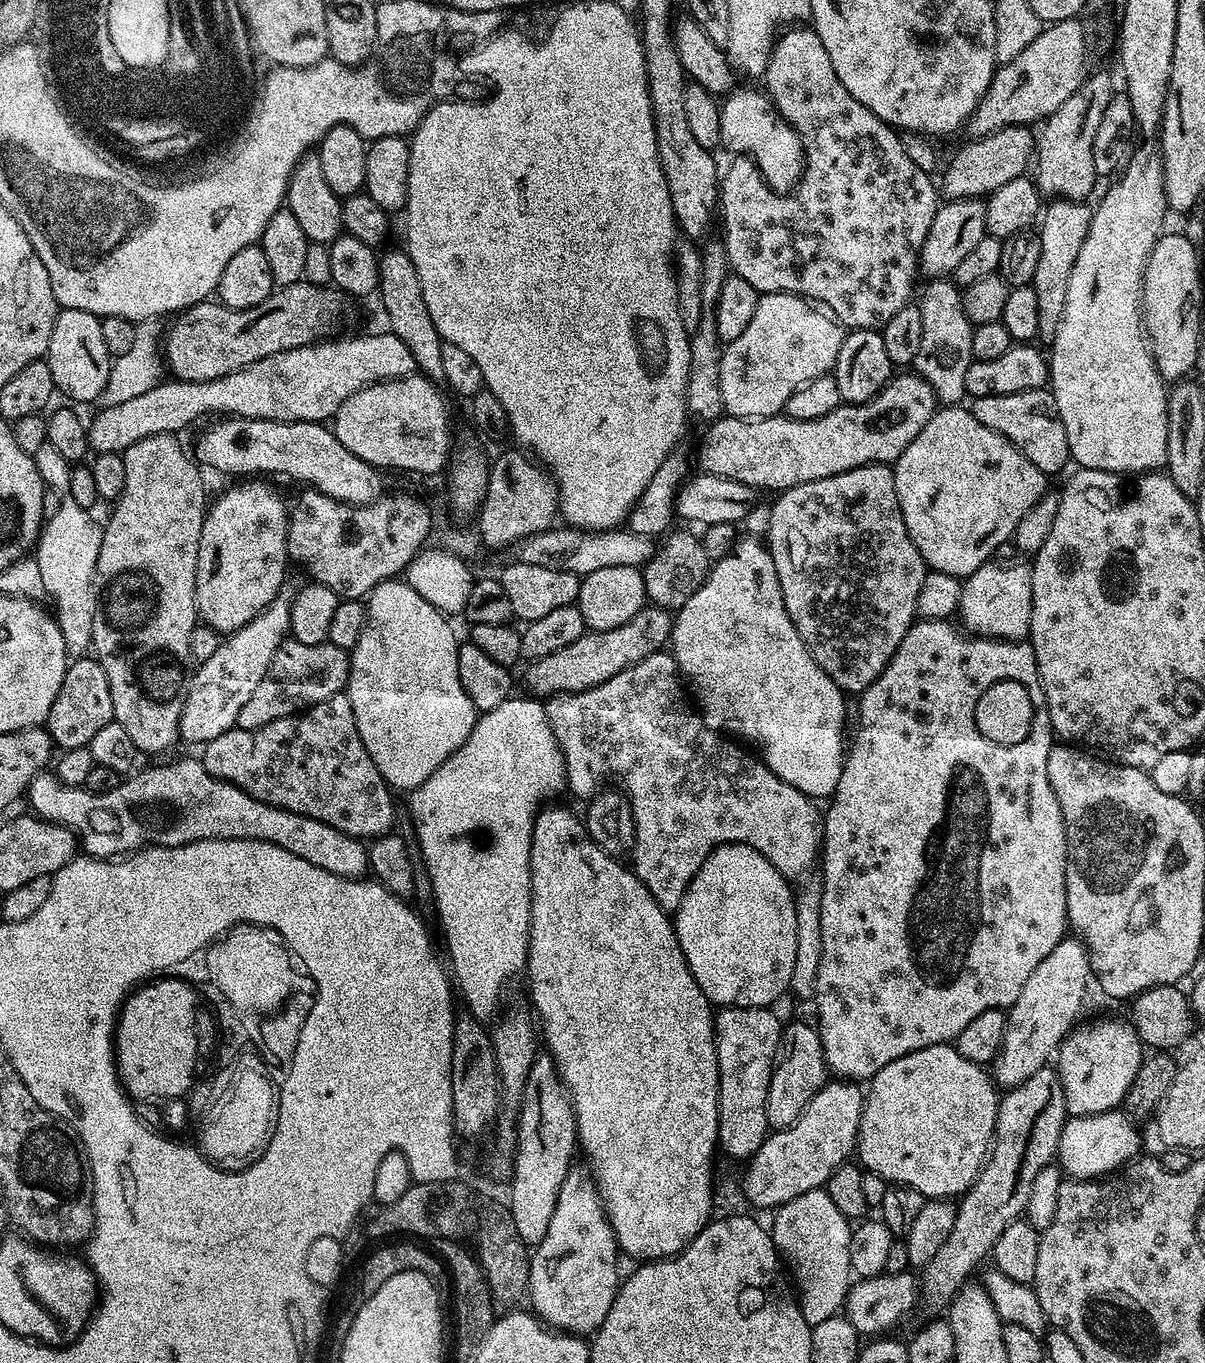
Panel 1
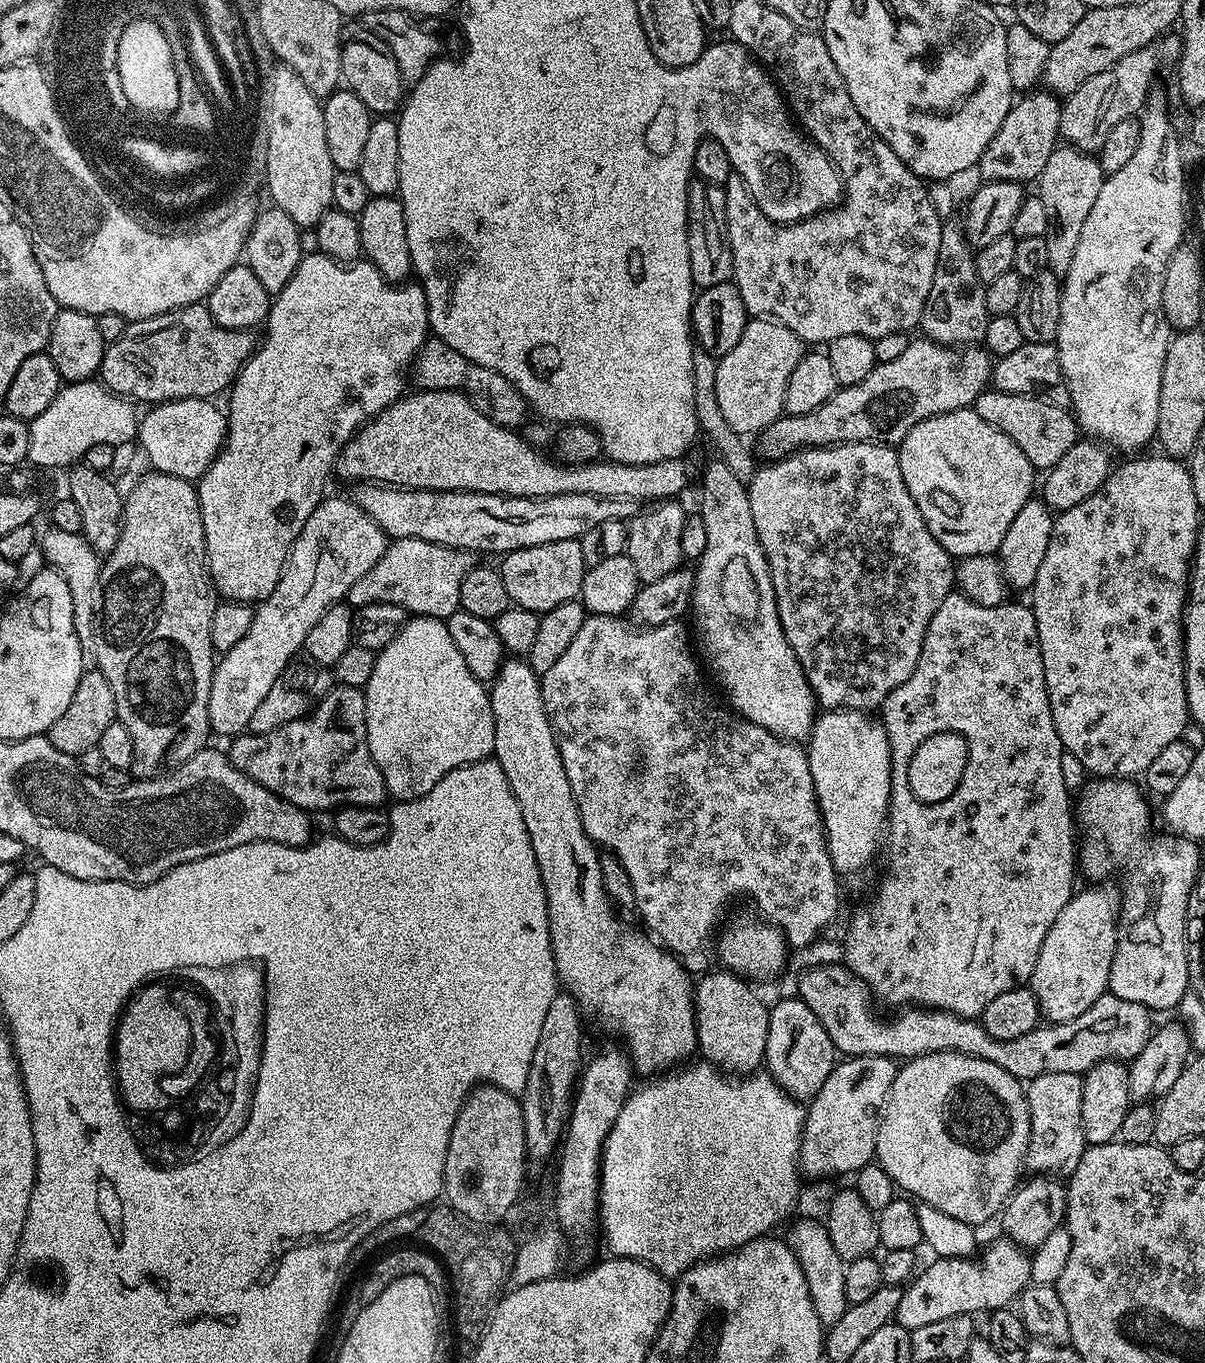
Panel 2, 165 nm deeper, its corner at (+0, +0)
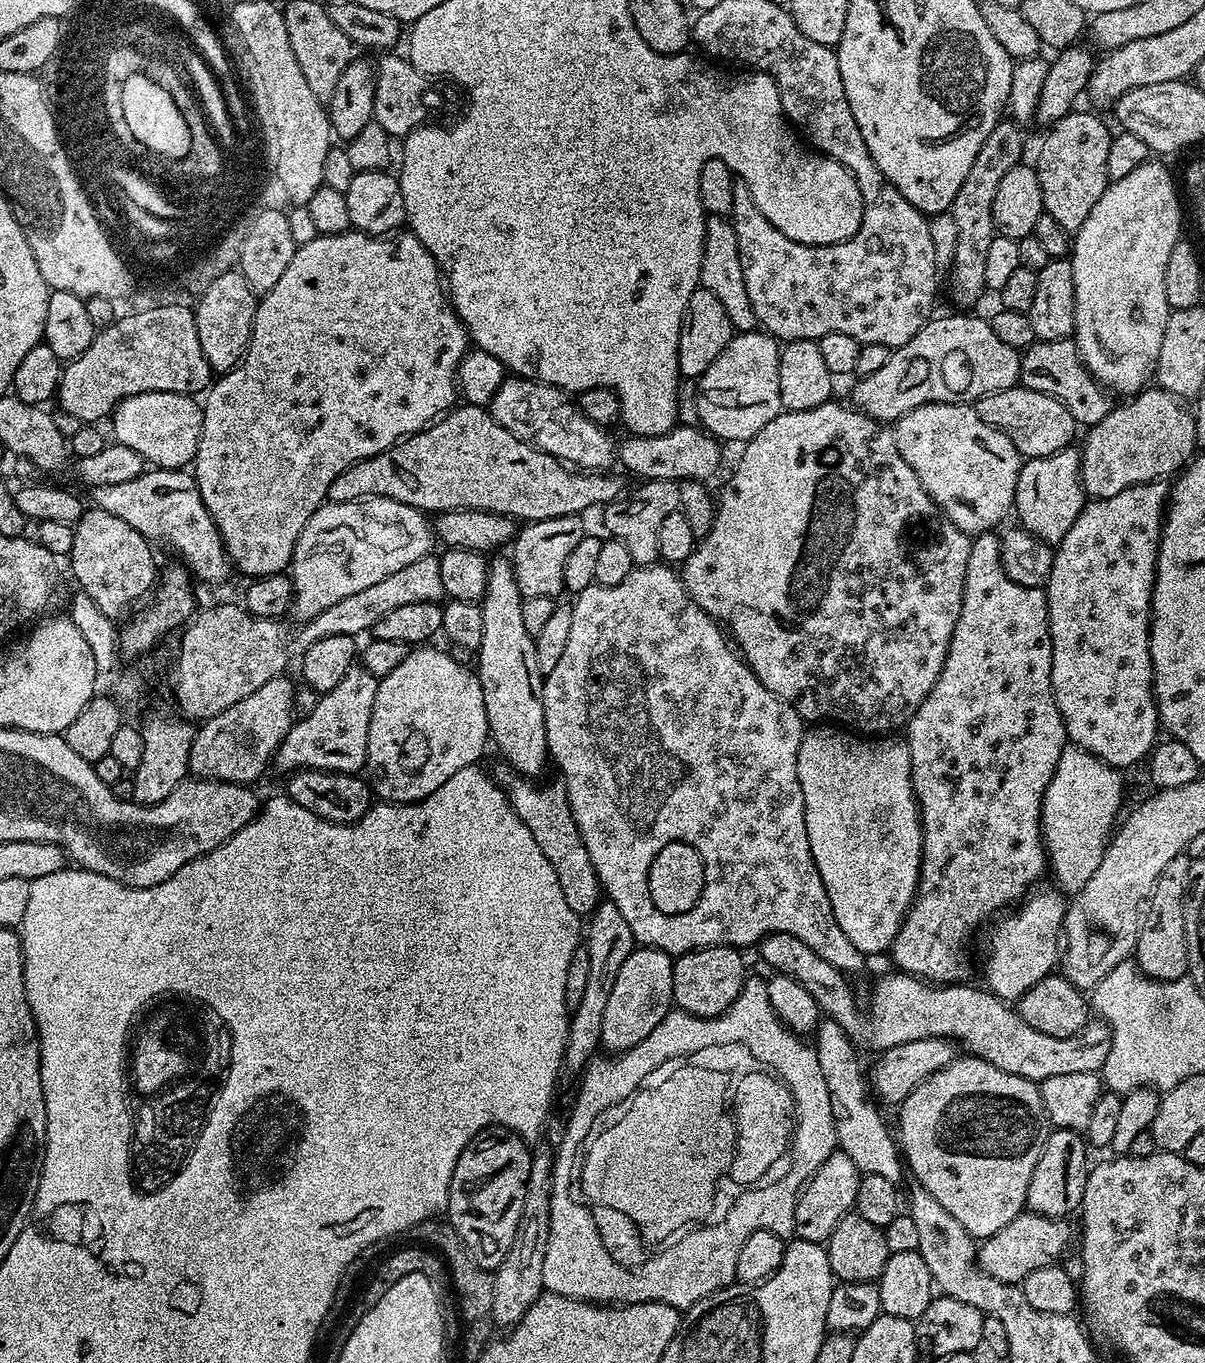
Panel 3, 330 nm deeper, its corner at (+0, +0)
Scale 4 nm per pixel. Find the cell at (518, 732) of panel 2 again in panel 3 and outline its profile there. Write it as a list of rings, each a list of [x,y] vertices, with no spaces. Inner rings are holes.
[[[507,559],[491,561],[488,570],[486,594],[480,604],[482,610],[482,646],[475,657],[475,671],[482,686],[482,702],[486,702],[486,718],[491,743],[496,744],[498,751],[504,755],[503,763],[513,772],[529,778],[539,777],[544,763],[549,763],[548,743],[546,742],[546,714],[542,706],[542,690],[544,677],[538,670],[538,654],[536,642],[522,623],[522,597],[516,579],[512,573],[512,565]]]

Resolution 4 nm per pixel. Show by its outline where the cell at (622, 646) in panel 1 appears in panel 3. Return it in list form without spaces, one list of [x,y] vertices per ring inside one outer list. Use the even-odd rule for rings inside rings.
[[[829,402],[814,410],[781,411],[780,415],[774,417],[770,422],[766,422],[766,426],[762,426],[762,430],[758,430],[758,434],[754,434],[754,438],[741,447],[744,449],[740,452],[740,461],[737,462],[736,469],[733,470],[732,477],[729,478],[728,485],[724,488],[724,493],[718,496],[713,526],[697,543],[696,549],[690,554],[690,558],[684,560],[682,579],[684,589],[690,594],[690,598],[694,598],[694,602],[702,611],[707,612],[709,616],[715,618],[726,628],[728,624],[729,629],[727,628],[727,631],[730,636],[730,631],[732,631],[733,637],[731,636],[731,639],[734,644],[734,639],[736,639],[737,645],[735,644],[735,647],[738,649],[739,655],[752,669],[752,673],[760,679],[762,686],[766,686],[766,690],[770,690],[779,700],[785,700],[790,706],[794,706],[794,710],[800,715],[801,720],[805,722],[835,722],[837,725],[847,726],[860,734],[892,734],[896,732],[894,731],[895,728],[903,729],[911,722],[912,715],[916,713],[918,706],[922,706],[922,702],[930,694],[934,682],[938,682],[938,674],[946,662],[946,654],[950,650],[950,638],[954,634],[954,626],[958,626],[958,614],[962,610],[964,583],[966,582],[966,562],[970,562],[972,540],[967,532],[958,530],[958,526],[950,523],[944,517],[943,512],[940,511],[940,507],[932,501],[930,494],[926,494],[922,482],[918,482],[918,474],[914,474],[914,470],[910,470],[906,458],[902,458],[902,454],[898,450],[895,431],[887,423],[870,418],[855,406],[849,406],[847,403],[845,403],[846,405],[836,403]]]

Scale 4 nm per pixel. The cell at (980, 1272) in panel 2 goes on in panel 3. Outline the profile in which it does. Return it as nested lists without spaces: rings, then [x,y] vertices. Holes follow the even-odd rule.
[[[1027,1210],[1019,1212],[1014,1219],[1006,1222],[1006,1226],[1002,1226],[1002,1230],[998,1230],[998,1234],[986,1237],[979,1245],[978,1263],[980,1270],[988,1276],[993,1276],[995,1280],[1003,1284],[1023,1285],[1024,1279],[1030,1274],[1034,1274],[1034,1270],[1042,1270],[1042,1266],[1050,1266],[1051,1264],[1057,1263],[1061,1259],[1059,1256],[1071,1244],[1073,1247],[1074,1230],[1072,1234],[1072,1228],[1068,1223],[1069,1221],[1064,1218],[1043,1216],[1037,1212]]]

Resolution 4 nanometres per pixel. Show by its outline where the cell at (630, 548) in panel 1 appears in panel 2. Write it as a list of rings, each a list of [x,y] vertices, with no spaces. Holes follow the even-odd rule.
[[[422,538],[392,540],[382,558],[350,586],[346,600],[353,609],[382,602],[402,606],[412,616],[432,616],[447,621],[448,616],[460,608],[462,578],[473,567],[473,553],[460,548],[422,542]]]

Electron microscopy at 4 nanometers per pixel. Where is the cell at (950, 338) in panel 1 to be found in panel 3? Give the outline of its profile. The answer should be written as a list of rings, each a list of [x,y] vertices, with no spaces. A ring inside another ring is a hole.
[[[1002,118],[994,126],[994,130],[990,130],[990,134],[986,137],[986,142],[982,142],[982,150],[978,150],[978,158],[974,158],[974,166],[970,166],[970,174],[966,174],[966,182],[962,182],[962,186],[958,190],[958,194],[954,197],[954,202],[950,209],[950,213],[957,223],[957,245],[954,246],[953,256],[950,261],[952,273],[948,276],[950,284],[948,292],[952,295],[952,300],[957,304],[957,309],[972,310],[976,303],[980,300],[980,295],[985,295],[984,279],[986,278],[986,253],[990,242],[997,236],[996,223],[994,222],[994,194],[998,194],[998,185],[1002,182],[1006,170],[1014,170],[1014,166],[1021,163],[1024,152],[1024,136],[1021,125],[1017,124],[1011,118]]]

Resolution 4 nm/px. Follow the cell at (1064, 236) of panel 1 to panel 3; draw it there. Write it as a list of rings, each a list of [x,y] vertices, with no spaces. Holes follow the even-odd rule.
[[[1073,110],[1057,124],[1047,129],[1048,137],[1040,144],[1040,153],[1034,159],[1038,182],[1042,186],[1044,211],[1070,234],[1075,234],[1090,218],[1094,202],[1102,198],[1110,183],[1106,157],[1110,154],[1113,133],[1095,116],[1097,113]]]

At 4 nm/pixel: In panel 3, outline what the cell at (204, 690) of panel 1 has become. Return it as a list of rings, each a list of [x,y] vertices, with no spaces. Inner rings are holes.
[[[381,496],[321,504],[306,522],[294,546],[290,565],[294,593],[290,616],[299,622],[313,620],[322,614],[322,610],[334,606],[334,602],[342,602],[342,598],[350,598],[350,594],[358,594],[358,590],[366,590],[369,586],[374,586],[374,582],[382,582],[382,578],[402,570],[402,566],[410,566],[410,562],[418,562],[418,558],[429,555],[433,551],[432,544],[434,545],[433,525],[429,517],[414,506],[406,506],[402,502]]]

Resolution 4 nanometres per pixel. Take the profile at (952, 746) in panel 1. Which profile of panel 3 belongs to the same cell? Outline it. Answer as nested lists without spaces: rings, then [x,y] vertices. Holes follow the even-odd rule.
[[[995,531],[981,532],[972,540],[970,546],[970,562],[966,562],[962,610],[958,614],[958,626],[954,626],[954,634],[950,638],[950,650],[946,654],[946,662],[938,674],[938,682],[934,682],[930,694],[922,702],[922,706],[918,706],[911,722],[906,726],[906,733],[908,732],[906,741],[912,759],[912,785],[916,802],[920,806],[920,823],[924,826],[924,857],[920,867],[920,885],[916,887],[916,897],[912,900],[904,925],[900,927],[894,938],[890,957],[892,956],[893,962],[896,963],[895,967],[909,976],[937,986],[967,981],[968,975],[972,972],[972,956],[968,953],[968,943],[971,942],[972,935],[984,923],[987,925],[1001,910],[1023,901],[1033,887],[1031,884],[1043,874],[1044,868],[1046,872],[1049,867],[1050,861],[1044,847],[1044,832],[1040,829],[1040,815],[1044,813],[1046,786],[1050,786],[1054,778],[1054,770],[1058,766],[1058,758],[1069,743],[1062,714],[1052,693],[1051,669],[1052,643],[1048,629],[1047,591],[1044,588],[1018,586],[1018,582],[1010,582],[1000,561],[1000,536]]]

